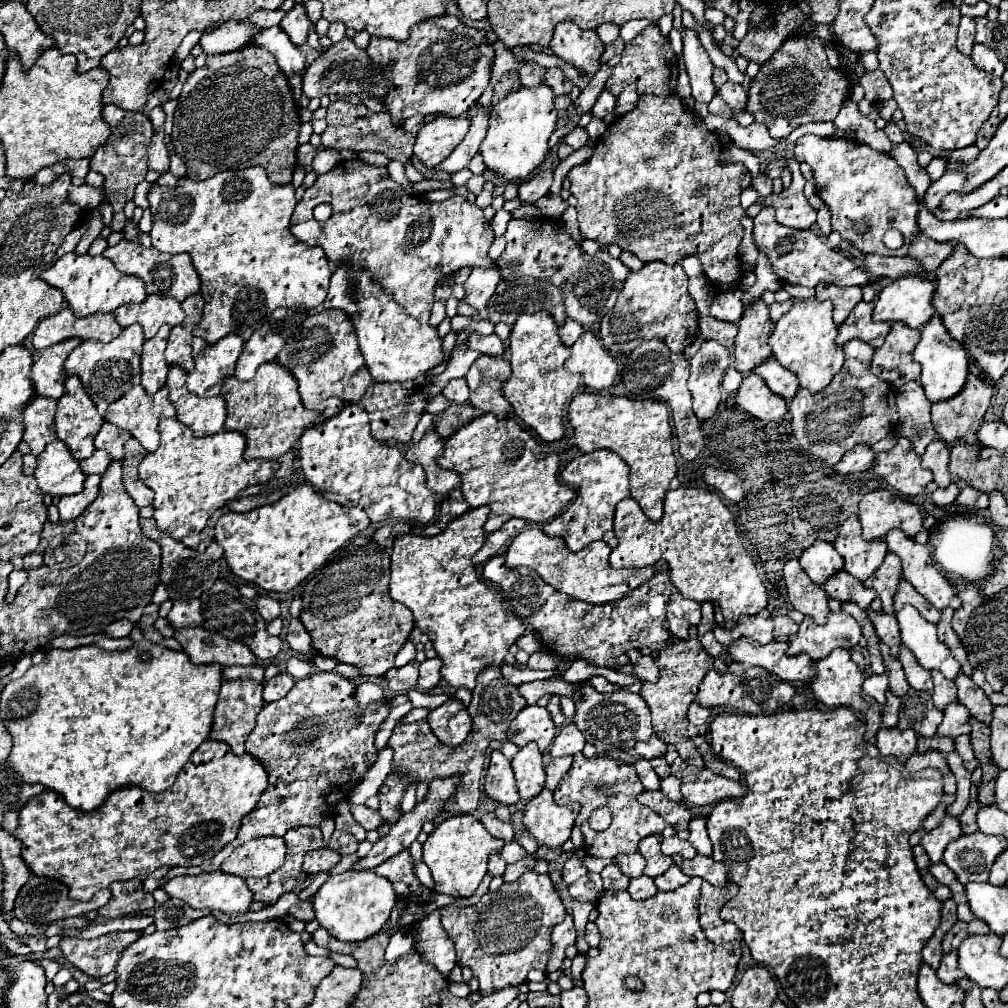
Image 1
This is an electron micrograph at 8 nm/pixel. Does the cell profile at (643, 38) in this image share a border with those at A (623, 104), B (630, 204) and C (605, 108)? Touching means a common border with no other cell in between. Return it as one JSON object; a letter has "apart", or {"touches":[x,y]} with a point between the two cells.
{"A":{"touches":[626,86]},"B":{"touches":[657,95]},"C":{"touches":[610,92]}}

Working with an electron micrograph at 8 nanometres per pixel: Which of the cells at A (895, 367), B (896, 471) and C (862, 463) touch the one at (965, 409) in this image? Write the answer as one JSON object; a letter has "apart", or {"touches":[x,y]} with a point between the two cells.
{"A":"apart","B":"apart","C":"apart"}

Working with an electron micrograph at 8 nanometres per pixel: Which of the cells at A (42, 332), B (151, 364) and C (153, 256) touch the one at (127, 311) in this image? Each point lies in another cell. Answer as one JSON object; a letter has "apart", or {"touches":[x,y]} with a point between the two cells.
{"A":{"touches":[116,321]},"B":{"touches":[158,330]},"C":{"touches":[166,295]}}

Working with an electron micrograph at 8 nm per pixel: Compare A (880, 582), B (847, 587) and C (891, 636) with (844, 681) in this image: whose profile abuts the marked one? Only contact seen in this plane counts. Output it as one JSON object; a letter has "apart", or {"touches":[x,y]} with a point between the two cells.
{"A":"apart","B":"apart","C":"apart"}

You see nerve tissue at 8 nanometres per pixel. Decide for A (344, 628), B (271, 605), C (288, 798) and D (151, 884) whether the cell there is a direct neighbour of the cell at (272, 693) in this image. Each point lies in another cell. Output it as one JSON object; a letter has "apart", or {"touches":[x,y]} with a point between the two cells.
{"A":"apart","B":"apart","C":{"touches":[284,695]},"D":"apart"}

